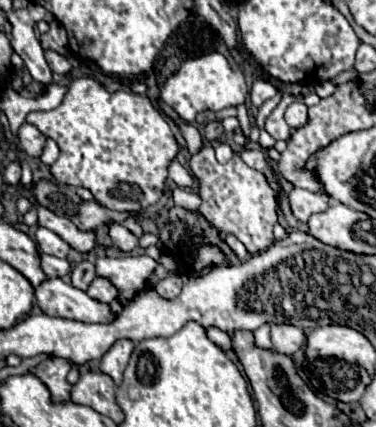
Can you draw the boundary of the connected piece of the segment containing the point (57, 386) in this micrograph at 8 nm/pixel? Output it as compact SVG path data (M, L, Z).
M46 358L40 362L34 372L46 382L52 392L54 402L68 402L70 400L70 384L66 382L66 374L70 370L70 362L62 358Z

